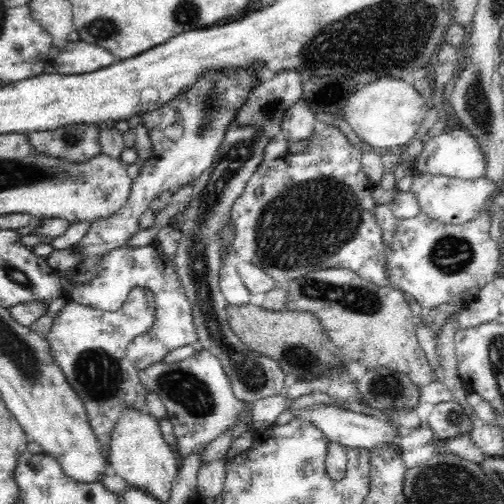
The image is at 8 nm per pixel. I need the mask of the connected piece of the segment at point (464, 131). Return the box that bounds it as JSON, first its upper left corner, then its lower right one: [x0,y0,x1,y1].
[414,127,487,180]

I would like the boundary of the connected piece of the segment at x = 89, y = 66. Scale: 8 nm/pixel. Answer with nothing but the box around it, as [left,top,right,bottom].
[51,41,116,73]

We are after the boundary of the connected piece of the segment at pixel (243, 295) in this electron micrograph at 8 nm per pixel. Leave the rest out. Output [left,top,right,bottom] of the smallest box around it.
[219,222,252,307]

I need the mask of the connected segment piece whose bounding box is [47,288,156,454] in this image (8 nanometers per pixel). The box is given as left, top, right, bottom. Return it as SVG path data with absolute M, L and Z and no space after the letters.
M132 288L118 312L90 308L68 299L62 310L56 312L47 335L52 356L60 366L68 383L75 389L87 409L88 420L99 437L100 444L109 454L113 425L125 406L135 406L148 413L145 403L147 389L139 378L139 370L127 357L128 343L149 329L156 317L155 296L148 288Z

